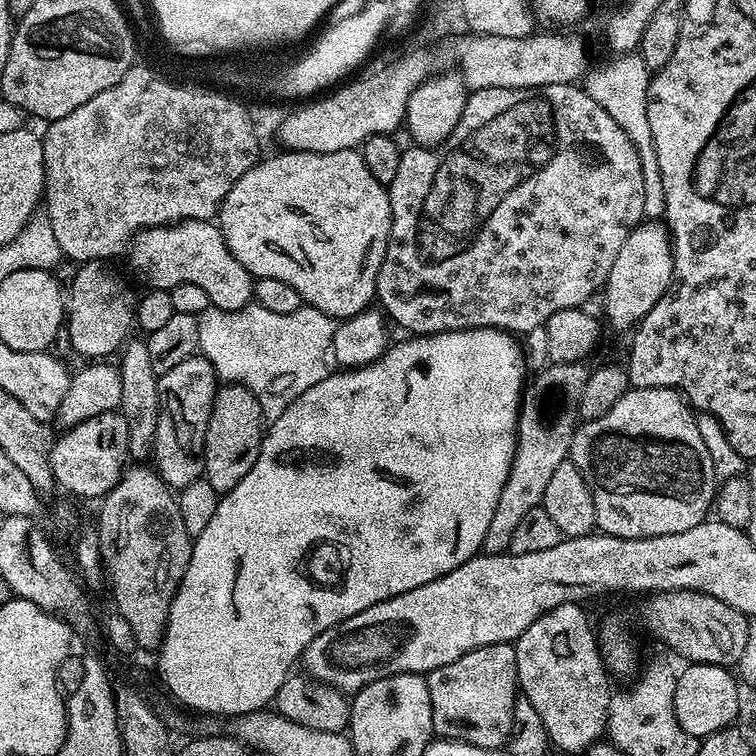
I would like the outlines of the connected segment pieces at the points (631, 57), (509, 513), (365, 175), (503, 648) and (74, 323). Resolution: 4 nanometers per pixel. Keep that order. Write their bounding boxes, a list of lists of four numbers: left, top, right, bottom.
[[582,54,664,221],[483,363,589,556],[218,148,392,318],[427,644,518,748],[66,261,136,360]]

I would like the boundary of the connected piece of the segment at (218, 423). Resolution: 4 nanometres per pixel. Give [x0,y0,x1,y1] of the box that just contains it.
[204,384,262,494]

